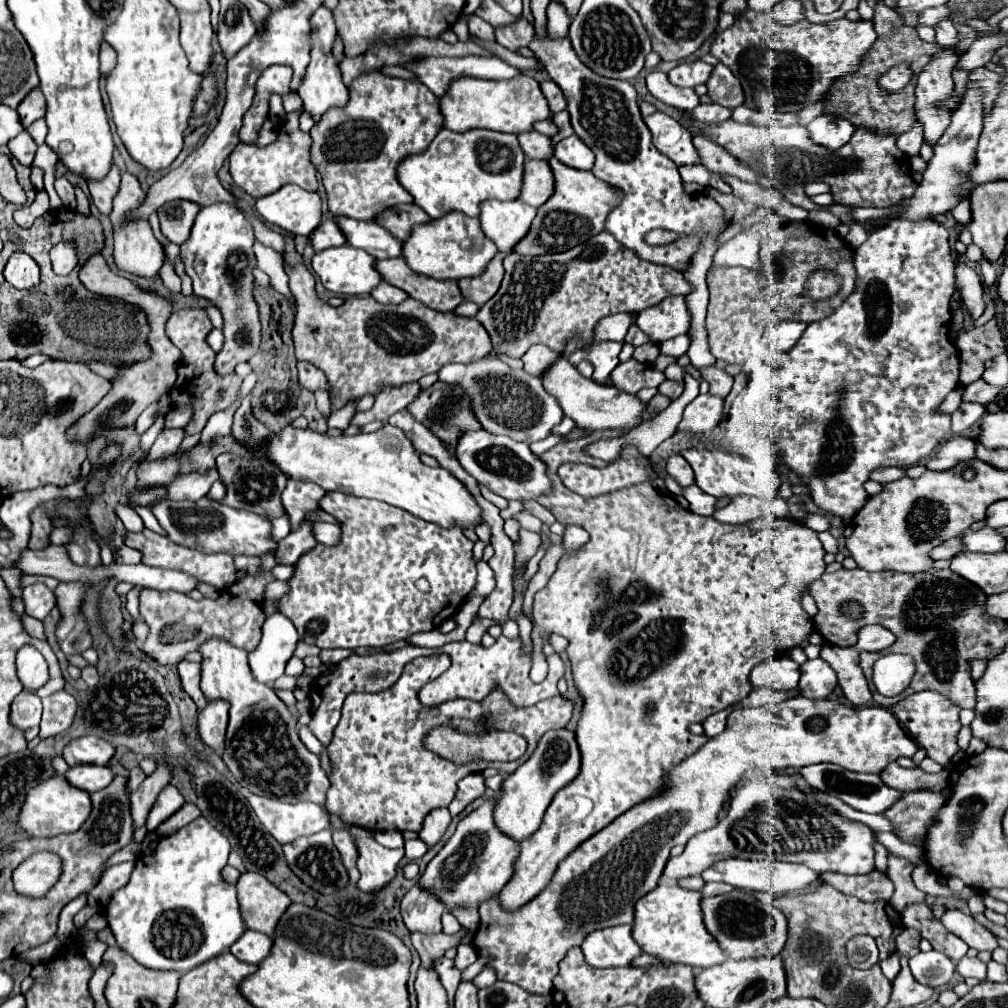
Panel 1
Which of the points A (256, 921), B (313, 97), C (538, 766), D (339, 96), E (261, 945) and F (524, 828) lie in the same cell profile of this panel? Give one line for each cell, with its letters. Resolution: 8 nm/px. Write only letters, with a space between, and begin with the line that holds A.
A
B D
C F
E

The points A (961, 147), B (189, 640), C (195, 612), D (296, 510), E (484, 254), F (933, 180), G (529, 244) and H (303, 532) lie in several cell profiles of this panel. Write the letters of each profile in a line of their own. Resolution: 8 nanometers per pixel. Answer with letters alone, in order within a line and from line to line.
A F
B C
D
E
G
H

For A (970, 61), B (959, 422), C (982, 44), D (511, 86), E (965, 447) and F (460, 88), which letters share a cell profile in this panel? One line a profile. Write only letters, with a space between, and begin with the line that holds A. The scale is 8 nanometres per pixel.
A C
B
D F
E

